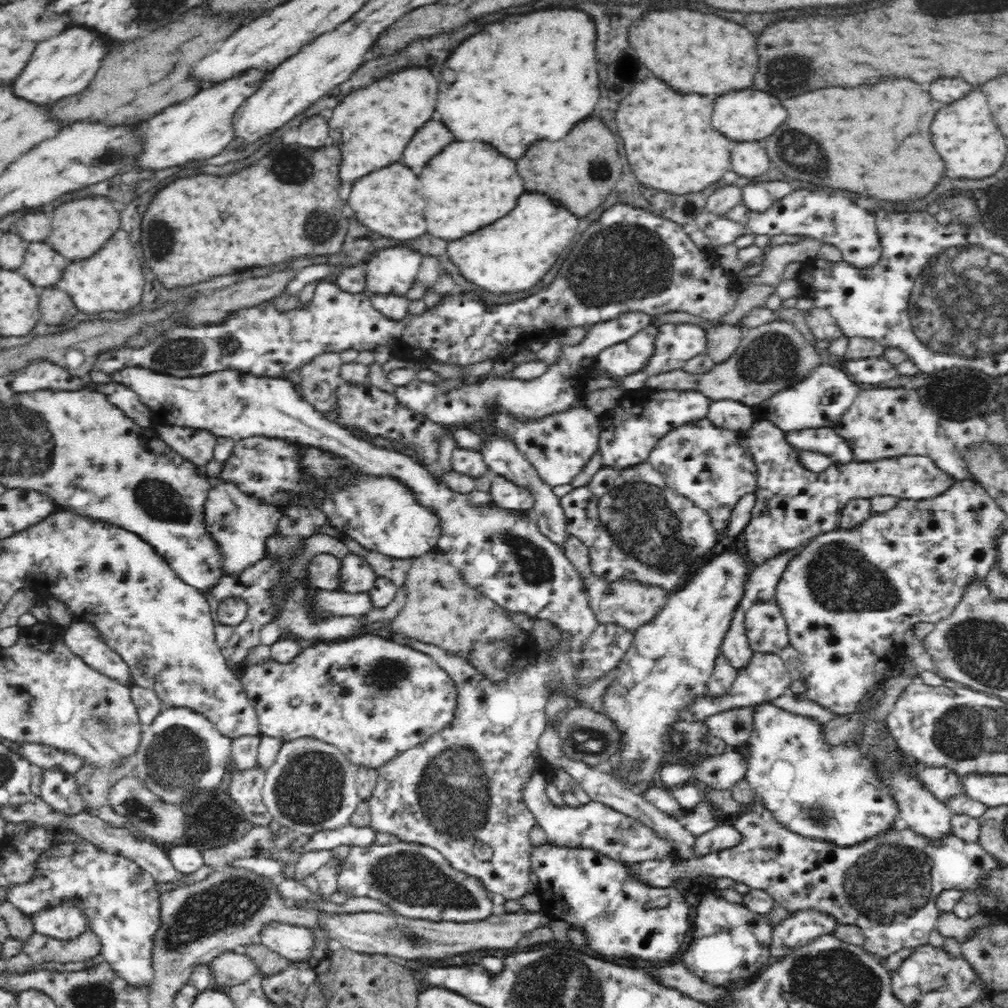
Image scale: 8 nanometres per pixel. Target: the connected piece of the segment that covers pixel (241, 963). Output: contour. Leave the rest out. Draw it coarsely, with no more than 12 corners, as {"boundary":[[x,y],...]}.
{"boundary":[[237,949],[212,957],[219,988],[247,981],[254,960]]}

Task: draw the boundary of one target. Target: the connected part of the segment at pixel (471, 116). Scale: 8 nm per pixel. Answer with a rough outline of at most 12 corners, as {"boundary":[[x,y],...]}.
{"boundary":[[540,12],[444,62],[458,142],[522,158],[594,114],[594,26]]}

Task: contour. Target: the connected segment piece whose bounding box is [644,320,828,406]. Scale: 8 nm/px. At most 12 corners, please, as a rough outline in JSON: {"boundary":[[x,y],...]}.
{"boundary":[[792,323],[751,328],[704,374],[652,373],[644,388],[700,388],[758,406],[826,355]]}

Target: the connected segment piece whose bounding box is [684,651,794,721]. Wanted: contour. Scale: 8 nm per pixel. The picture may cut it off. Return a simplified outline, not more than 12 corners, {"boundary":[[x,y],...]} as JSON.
{"boundary":[[753,652],[732,691],[700,698],[684,720],[782,696],[794,679],[779,653]]}

